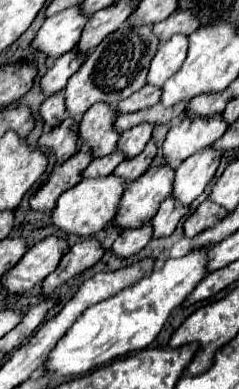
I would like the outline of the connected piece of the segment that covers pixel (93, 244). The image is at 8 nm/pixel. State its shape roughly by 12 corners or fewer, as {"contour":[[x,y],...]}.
{"contour":[[97,239],[75,243],[45,277],[43,293],[81,275],[103,257]]}

